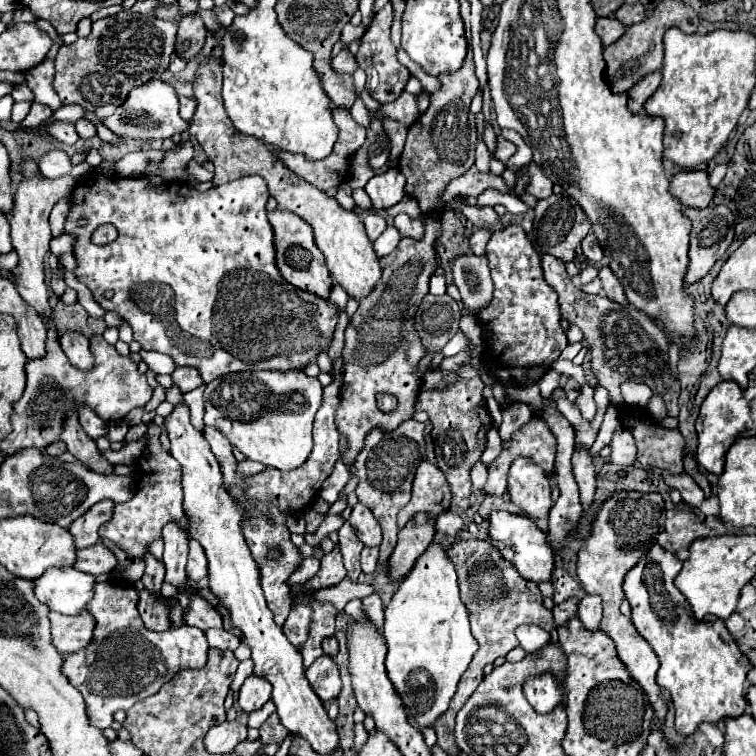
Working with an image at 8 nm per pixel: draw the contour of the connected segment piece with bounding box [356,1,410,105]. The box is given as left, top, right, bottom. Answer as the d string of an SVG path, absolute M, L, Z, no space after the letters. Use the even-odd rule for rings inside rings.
M388 1L380 11L374 13L374 19L372 23L368 25L366 33L362 35L360 39L360 49L356 53L356 61L360 65L360 69L364 69L366 73L366 91L370 93L372 99L376 99L378 103L390 103L394 101L402 91L404 91L404 85L410 77L408 69L404 65L398 63L396 59L396 49L390 41L390 25L392 25L392 17L394 17L394 11L392 11L392 3Z

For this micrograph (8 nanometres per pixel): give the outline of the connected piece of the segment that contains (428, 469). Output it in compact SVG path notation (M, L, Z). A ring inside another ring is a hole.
M422 461L416 471L412 501L398 513L398 529L402 529L416 513L426 513L430 519L440 517L450 509L452 493L444 473L430 461Z

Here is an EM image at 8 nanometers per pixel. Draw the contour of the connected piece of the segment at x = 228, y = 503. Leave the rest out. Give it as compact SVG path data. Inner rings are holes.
M186 403L174 405L174 411L166 417L164 425L170 439L170 453L182 465L184 511L190 517L190 537L204 547L208 557L210 591L228 611L232 627L240 631L240 641L250 647L254 675L264 677L272 685L272 701L282 725L290 733L310 741L316 753L332 753L338 745L336 725L328 719L322 701L308 685L300 651L286 639L282 629L272 619L260 587L258 565L252 559L240 529L240 511L234 507L228 491L222 485L222 473L216 457L210 451L210 445L206 445L204 435L190 423L190 409Z

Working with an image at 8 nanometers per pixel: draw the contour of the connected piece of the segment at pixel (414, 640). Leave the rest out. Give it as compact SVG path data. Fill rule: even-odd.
M432 541L416 559L412 571L400 581L384 615L388 677L416 721L420 725L434 725L436 717L448 709L456 685L478 649L470 633L468 611L458 595L454 563L440 543Z

